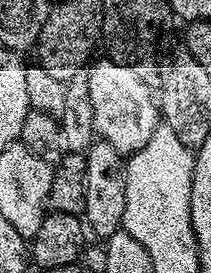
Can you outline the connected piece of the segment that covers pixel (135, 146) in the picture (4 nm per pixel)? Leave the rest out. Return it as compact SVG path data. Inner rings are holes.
M106 58L99 59L90 65L85 76L89 101L93 106L95 135L112 144L120 154L137 152L145 147L161 126L161 108L156 93L154 96L150 86L139 77L139 68L130 68Z

